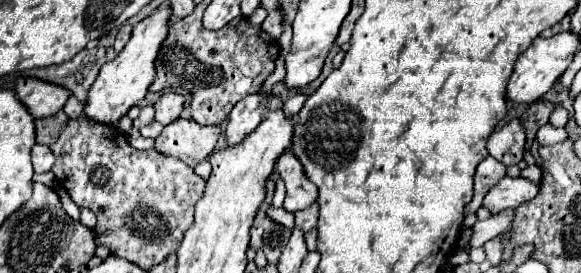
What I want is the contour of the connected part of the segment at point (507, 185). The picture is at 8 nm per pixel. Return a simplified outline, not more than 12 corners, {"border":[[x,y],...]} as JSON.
{"border":[[525,178],[499,180],[483,198],[491,214],[531,200],[539,186]]}

